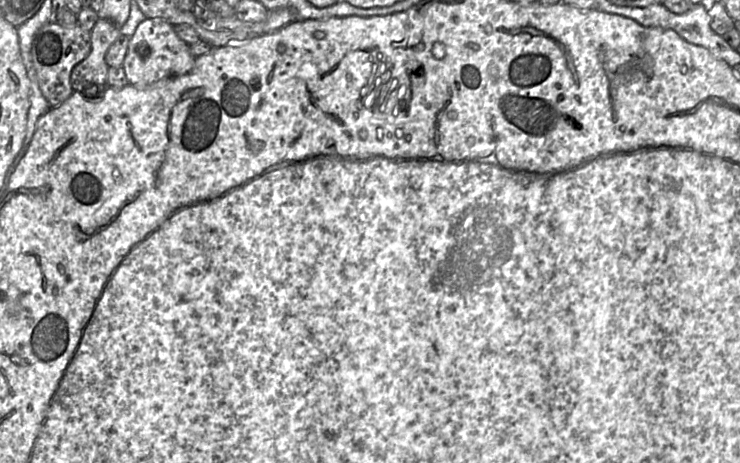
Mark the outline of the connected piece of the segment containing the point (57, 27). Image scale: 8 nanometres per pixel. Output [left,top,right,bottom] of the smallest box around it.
[31,20,91,108]

